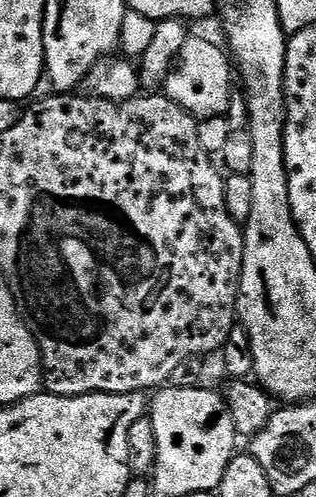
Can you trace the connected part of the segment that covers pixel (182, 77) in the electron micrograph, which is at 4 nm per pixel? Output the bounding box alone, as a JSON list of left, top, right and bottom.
[163,34,233,119]

